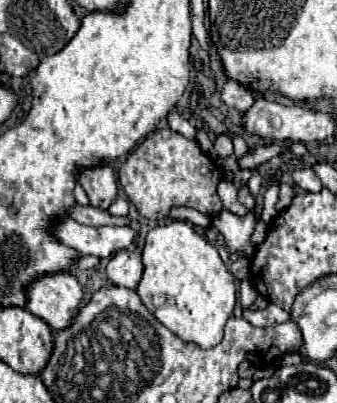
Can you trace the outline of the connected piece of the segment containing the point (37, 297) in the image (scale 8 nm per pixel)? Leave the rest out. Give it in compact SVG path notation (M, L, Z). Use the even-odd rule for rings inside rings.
M56 274L56 278L40 278L28 290L28 310L42 318L52 330L66 330L78 316L84 288L72 274Z

